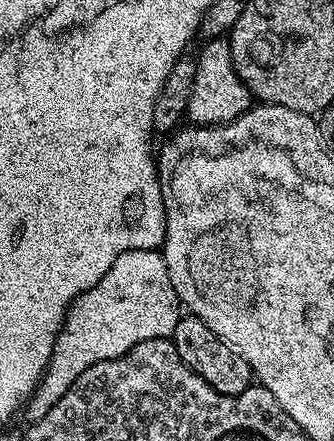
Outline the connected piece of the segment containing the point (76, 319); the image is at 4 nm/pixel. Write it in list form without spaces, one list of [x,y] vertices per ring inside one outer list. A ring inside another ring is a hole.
[[[146,249],[123,251],[118,261],[110,265],[106,277],[68,306],[48,368],[40,379],[40,386],[24,404],[22,415],[28,418],[29,424],[42,421],[88,367],[122,357],[142,341],[169,338],[181,318],[180,298],[174,293],[174,285],[170,285],[163,254]]]

